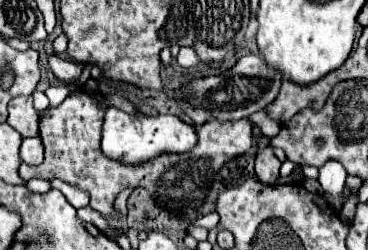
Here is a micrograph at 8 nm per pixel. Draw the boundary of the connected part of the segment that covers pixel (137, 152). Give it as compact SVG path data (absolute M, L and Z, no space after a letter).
M105 103L105 123L103 123L103 139L101 151L109 159L119 159L123 165L139 165L147 163L165 153L185 153L195 147L197 135L195 125L181 121L177 115L129 115L113 105Z

